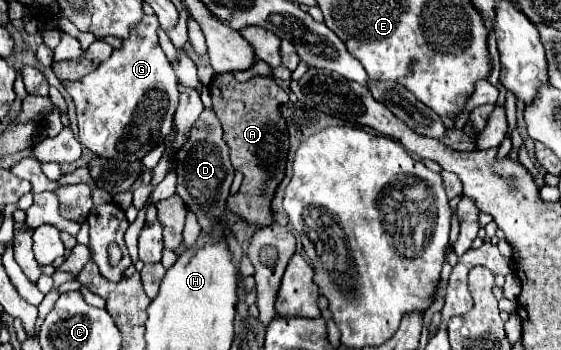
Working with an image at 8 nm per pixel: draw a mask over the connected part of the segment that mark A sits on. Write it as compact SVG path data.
M231 73L215 75L209 85L213 111L219 117L225 143L231 147L231 163L235 171L243 173L243 183L239 193L227 199L227 207L241 217L247 225L265 227L275 223L271 201L275 197L277 185L285 177L287 153L289 153L289 133L287 123L281 115L281 105L289 101L289 95L273 81L273 77L253 77L247 83L235 81Z

